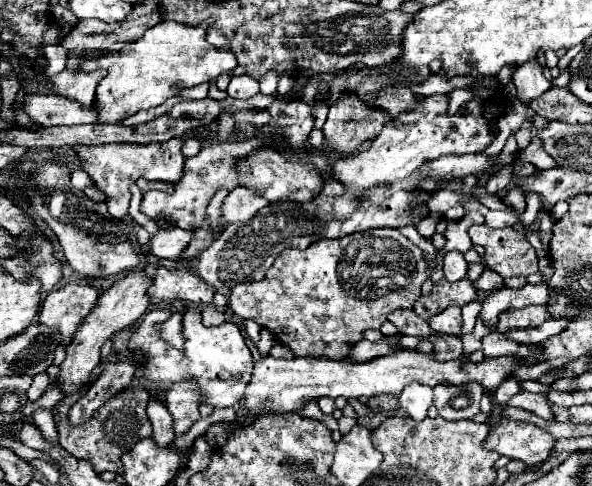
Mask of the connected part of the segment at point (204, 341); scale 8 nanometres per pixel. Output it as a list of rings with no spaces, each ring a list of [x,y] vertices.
[[[193,308],[193,310],[187,310],[183,316],[183,336],[185,336],[183,350],[175,350],[169,342],[161,338],[157,330],[157,324],[165,322],[169,318],[169,312],[171,310],[147,312],[143,322],[135,330],[135,348],[141,348],[147,354],[143,370],[149,376],[149,380],[173,384],[173,382],[185,382],[187,378],[191,378],[205,392],[205,400],[215,408],[235,406],[243,398],[247,378],[251,376],[251,366],[253,366],[253,356],[245,344],[241,330],[231,322],[223,322],[221,326],[207,328],[201,324],[199,310]]]

